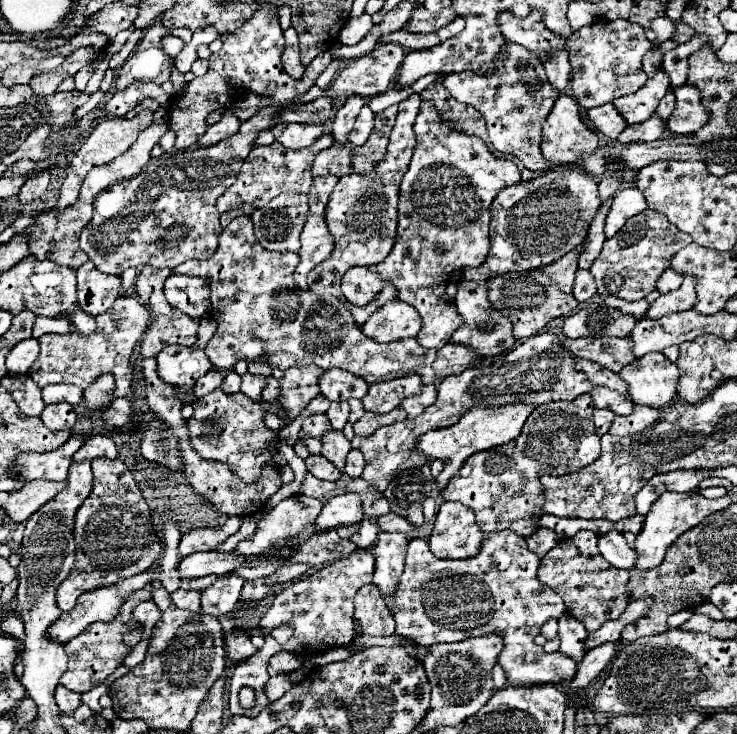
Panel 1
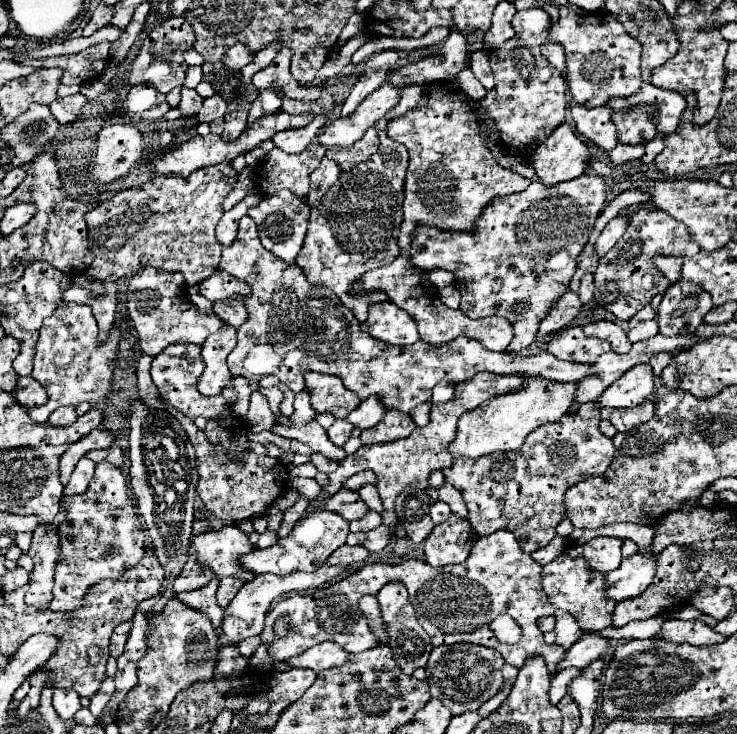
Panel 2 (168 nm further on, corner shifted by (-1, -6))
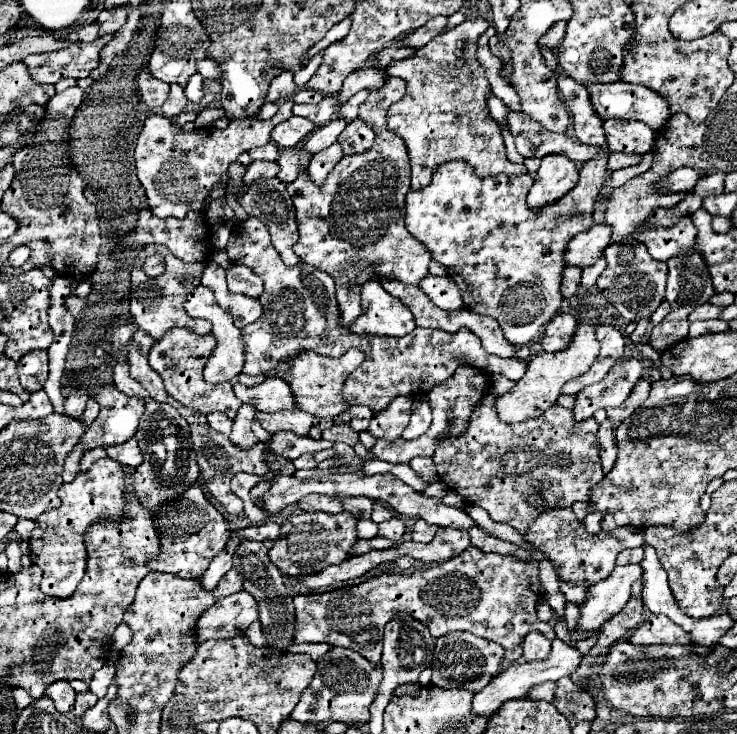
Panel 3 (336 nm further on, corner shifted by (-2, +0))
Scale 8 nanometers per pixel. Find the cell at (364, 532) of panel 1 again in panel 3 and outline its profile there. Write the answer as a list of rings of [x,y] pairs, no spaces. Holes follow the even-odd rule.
[[[392,518],[392,520],[386,520],[386,522],[378,524],[378,536],[388,538],[392,542],[398,542],[404,532],[406,532],[406,526],[402,524],[400,518]]]

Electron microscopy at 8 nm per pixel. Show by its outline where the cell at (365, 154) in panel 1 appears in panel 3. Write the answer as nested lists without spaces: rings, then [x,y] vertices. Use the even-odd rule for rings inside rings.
[[[356,118],[338,136],[338,142],[340,142],[344,154],[360,154],[360,152],[366,152],[374,144],[374,130],[370,124]]]

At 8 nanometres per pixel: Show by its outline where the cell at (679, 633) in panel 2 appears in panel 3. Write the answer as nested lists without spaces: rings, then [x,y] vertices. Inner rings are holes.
[[[650,616],[630,638],[634,644],[692,644],[688,632],[668,620],[668,616]]]

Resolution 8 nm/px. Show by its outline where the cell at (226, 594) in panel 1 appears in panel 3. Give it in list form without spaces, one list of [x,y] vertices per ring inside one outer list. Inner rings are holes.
[[[232,568],[230,572],[226,572],[224,574],[224,578],[220,580],[220,584],[214,588],[214,596],[216,596],[216,600],[220,600],[220,598],[224,598],[224,596],[230,596],[232,592],[238,592],[242,588],[242,580],[240,580],[240,574]]]

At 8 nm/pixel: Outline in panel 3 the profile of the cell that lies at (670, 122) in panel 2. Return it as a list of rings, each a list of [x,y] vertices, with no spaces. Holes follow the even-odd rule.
[[[610,82],[610,84],[588,84],[590,100],[596,108],[596,114],[602,120],[608,118],[622,118],[622,120],[640,120],[648,124],[652,130],[660,130],[670,118],[670,104],[658,92],[642,86],[642,84],[628,84],[628,82]]]

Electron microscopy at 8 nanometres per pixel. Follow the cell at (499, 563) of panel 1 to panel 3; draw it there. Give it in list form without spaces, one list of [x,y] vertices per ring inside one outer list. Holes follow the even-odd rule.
[[[470,546],[444,564],[432,564],[412,574],[382,572],[362,584],[336,588],[324,594],[298,594],[294,596],[294,644],[326,642],[352,648],[368,656],[374,666],[380,666],[384,626],[400,612],[408,612],[426,624],[434,638],[466,630],[474,636],[492,640],[506,650],[522,644],[524,636],[532,630],[540,630],[548,640],[554,640],[556,634],[552,626],[536,618],[536,604],[538,598],[542,598],[538,572],[536,560],[524,562],[512,554],[502,556]],[[508,622],[514,624],[510,632],[506,632]]]

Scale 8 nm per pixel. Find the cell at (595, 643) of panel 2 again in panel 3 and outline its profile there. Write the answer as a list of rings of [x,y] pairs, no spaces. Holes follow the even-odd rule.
[[[552,640],[552,652],[546,660],[536,660],[532,664],[514,664],[510,668],[506,668],[504,672],[500,672],[490,684],[488,688],[484,688],[482,692],[474,694],[474,700],[472,700],[472,714],[474,716],[490,716],[494,710],[500,708],[500,704],[504,704],[506,700],[512,700],[512,698],[522,698],[524,694],[528,694],[528,690],[532,690],[532,686],[538,686],[542,682],[548,682],[548,680],[560,680],[562,676],[570,676],[582,662],[582,654],[574,648],[574,646],[568,646],[566,642],[562,640]]]

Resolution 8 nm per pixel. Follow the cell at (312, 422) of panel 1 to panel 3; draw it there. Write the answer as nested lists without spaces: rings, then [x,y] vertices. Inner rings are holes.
[[[266,378],[260,386],[246,388],[242,384],[234,384],[234,394],[248,404],[254,404],[258,412],[296,412],[296,396],[288,382],[280,378]]]

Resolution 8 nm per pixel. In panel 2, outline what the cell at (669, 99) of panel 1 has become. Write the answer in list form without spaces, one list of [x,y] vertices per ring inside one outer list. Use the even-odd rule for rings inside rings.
[[[657,134],[657,138],[655,138],[653,142],[649,142],[649,146],[645,146],[645,154],[643,154],[643,158],[641,158],[639,162],[641,162],[641,164],[653,162],[655,156],[657,156],[661,150],[663,150],[663,136]]]

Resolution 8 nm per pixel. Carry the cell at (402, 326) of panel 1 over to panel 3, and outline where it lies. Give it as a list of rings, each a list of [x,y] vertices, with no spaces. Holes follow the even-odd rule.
[[[370,280],[362,288],[362,314],[350,324],[356,334],[378,334],[378,336],[404,336],[410,334],[414,324],[412,312],[388,294],[380,282]]]

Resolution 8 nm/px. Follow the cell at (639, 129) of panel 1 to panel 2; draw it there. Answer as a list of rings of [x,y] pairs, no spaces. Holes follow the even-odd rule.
[[[617,144],[609,152],[609,158],[611,158],[613,166],[623,166],[623,164],[627,164],[631,160],[641,158],[643,152],[645,152],[645,146],[623,146],[623,144]]]

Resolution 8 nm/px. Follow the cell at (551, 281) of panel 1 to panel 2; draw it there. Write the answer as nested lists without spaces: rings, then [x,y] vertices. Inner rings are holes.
[[[567,290],[563,294],[563,298],[559,298],[557,304],[551,308],[551,314],[541,322],[539,332],[537,332],[537,338],[555,334],[555,332],[563,330],[565,326],[569,326],[577,318],[579,308],[581,308],[579,296],[575,292],[571,292],[571,290]]]

